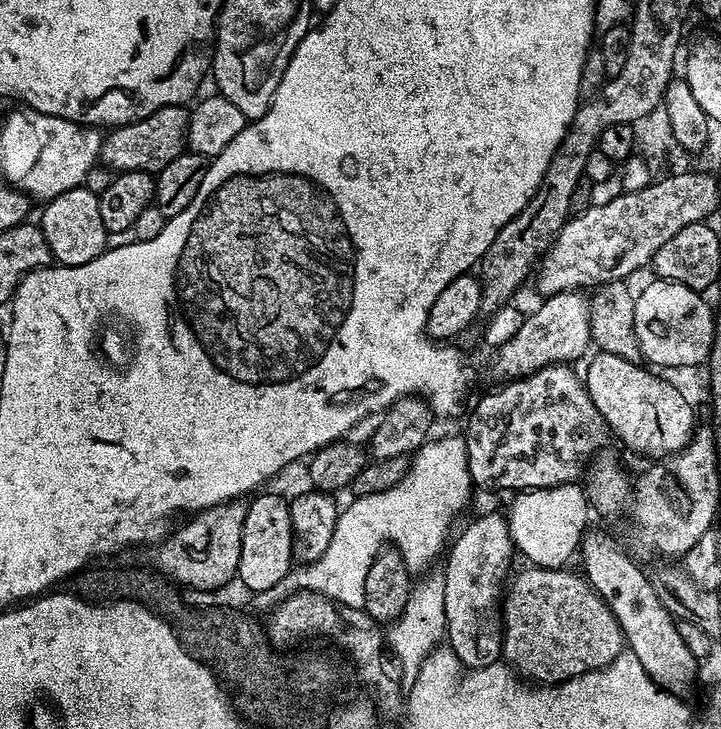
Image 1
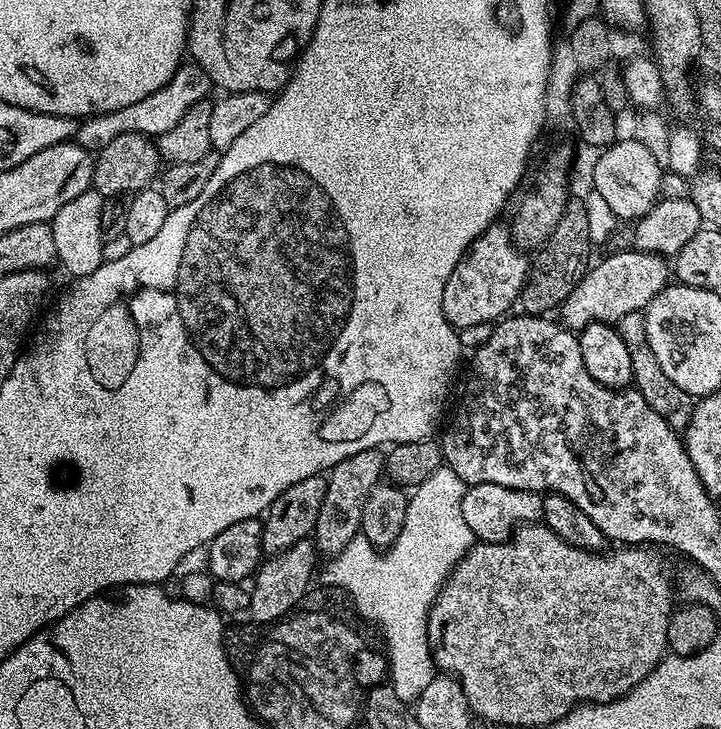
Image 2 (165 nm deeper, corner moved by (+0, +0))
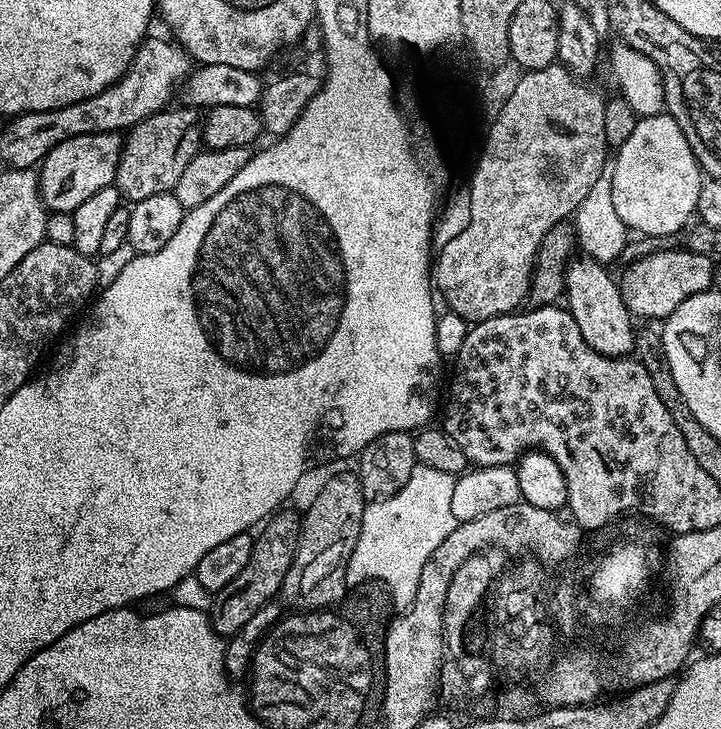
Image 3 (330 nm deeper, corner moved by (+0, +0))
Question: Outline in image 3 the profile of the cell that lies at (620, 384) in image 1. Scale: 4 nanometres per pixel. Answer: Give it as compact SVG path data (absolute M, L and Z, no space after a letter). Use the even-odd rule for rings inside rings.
M573 259L564 271L563 299L568 313L574 322L578 322L582 338L586 338L586 346L598 350L598 354L603 356L624 358L636 347L637 329L632 328L634 317L622 298L617 277L612 277L608 271L605 265L594 260Z

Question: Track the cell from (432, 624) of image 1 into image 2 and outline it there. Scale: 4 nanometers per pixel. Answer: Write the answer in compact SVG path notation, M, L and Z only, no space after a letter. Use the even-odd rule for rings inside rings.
M441 466L409 495L406 522L402 526L402 534L398 534L394 543L383 550L365 543L361 556L352 552L353 550L345 550L332 558L336 568L344 572L344 576L340 576L340 587L357 596L363 612L371 616L372 620L378 620L387 632L391 645L388 654L388 676L392 678L390 686L395 696L407 704L415 703L418 697L431 689L436 667L432 647L429 646L429 612L454 566L469 552L474 543L470 526L466 526L466 518L462 516L465 487L464 480L458 478L452 468Z

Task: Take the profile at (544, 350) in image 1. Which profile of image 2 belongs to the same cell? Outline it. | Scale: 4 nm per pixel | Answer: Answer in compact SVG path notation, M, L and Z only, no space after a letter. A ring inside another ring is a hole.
M629 251L616 252L605 260L597 259L589 267L582 282L574 286L574 290L558 309L559 319L564 327L579 330L588 324L593 324L596 320L603 324L615 325L622 318L626 318L626 314L643 312L648 307L648 303L663 288L668 287L670 264L665 257L658 253Z

